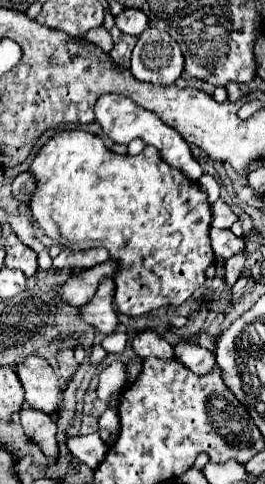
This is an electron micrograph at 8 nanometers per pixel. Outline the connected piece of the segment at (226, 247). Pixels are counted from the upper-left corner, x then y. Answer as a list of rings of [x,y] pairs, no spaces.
[[[211,227],[211,247],[217,259],[227,261],[229,257],[245,251],[245,239],[235,237],[229,229],[215,229]]]

